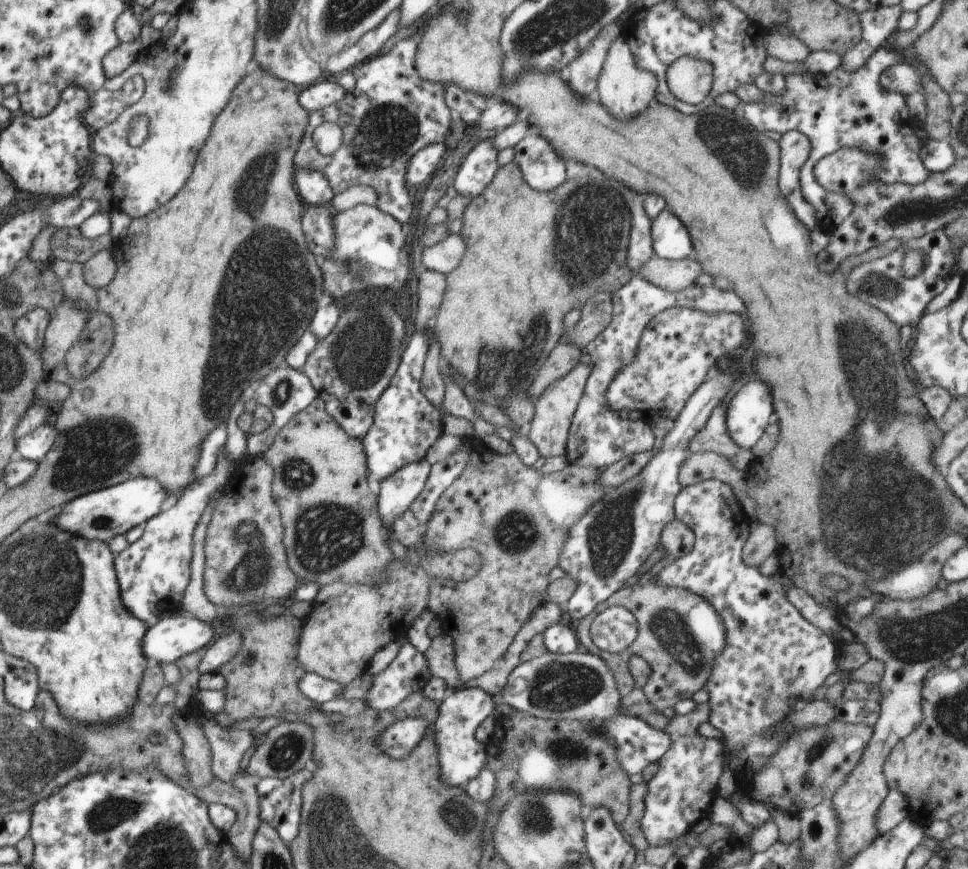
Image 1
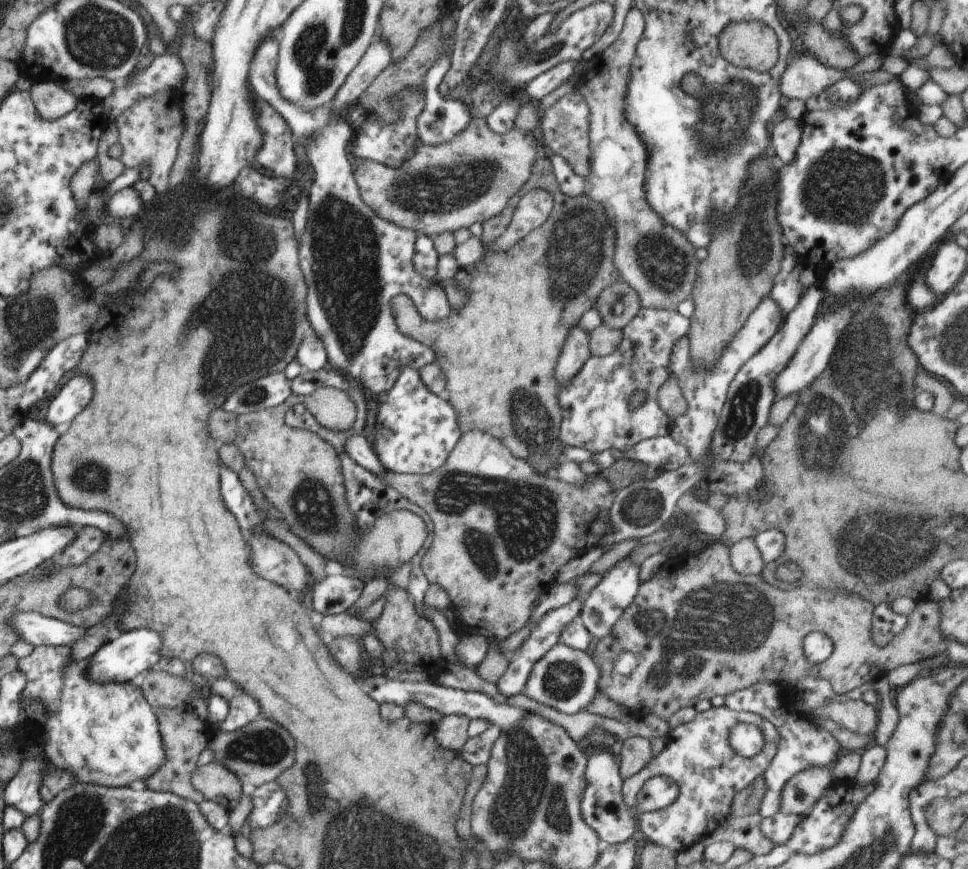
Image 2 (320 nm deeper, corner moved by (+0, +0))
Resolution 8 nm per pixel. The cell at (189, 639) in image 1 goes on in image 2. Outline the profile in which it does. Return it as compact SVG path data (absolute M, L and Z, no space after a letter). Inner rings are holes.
M133 629L123 631L114 640L105 641L89 658L87 658L84 674L89 681L94 683L114 682L127 683L133 676L147 672L153 667L158 667L160 656L160 635L150 629Z

